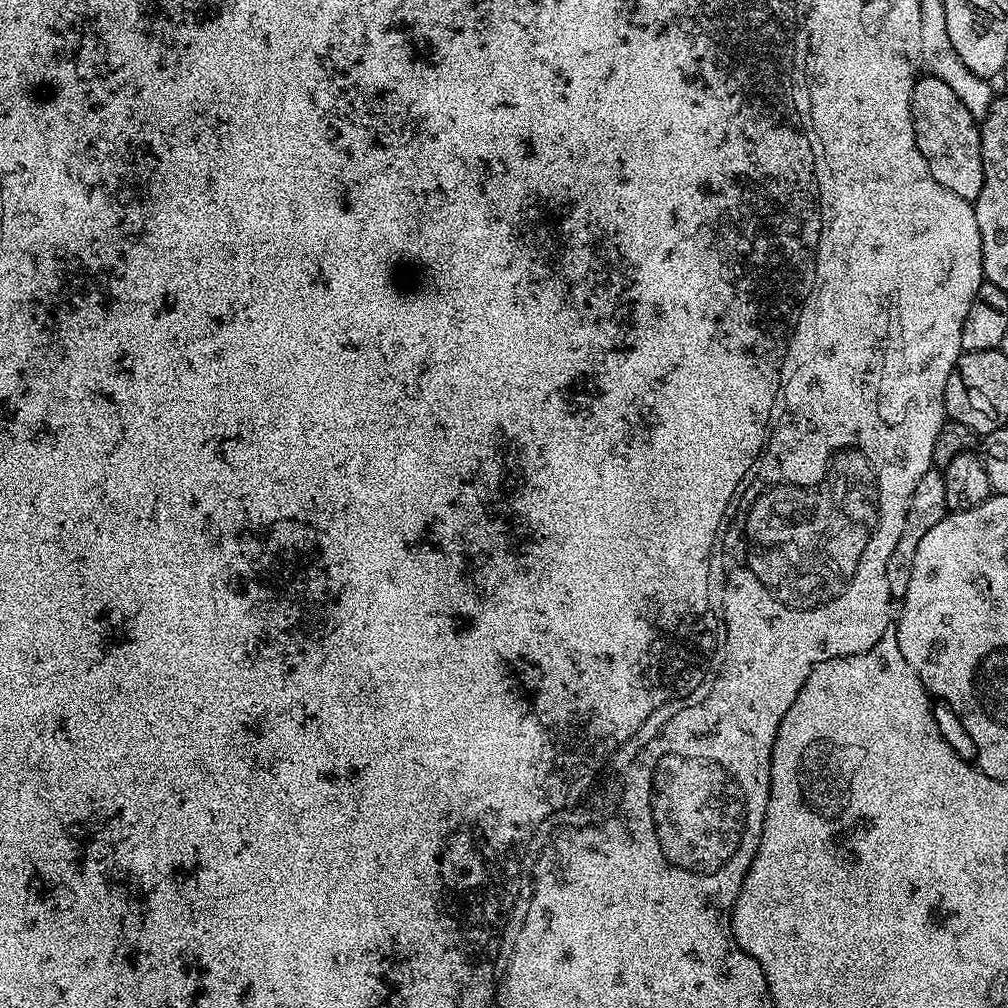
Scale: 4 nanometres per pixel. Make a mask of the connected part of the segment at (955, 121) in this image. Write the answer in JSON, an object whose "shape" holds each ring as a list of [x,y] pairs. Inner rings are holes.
{"shape":[[[921,75],[912,91],[912,121],[918,150],[922,158],[926,158],[926,166],[930,166],[934,182],[946,186],[950,194],[958,194],[958,198],[974,202],[978,194],[982,194],[984,181],[980,124],[970,110],[962,106],[958,94],[954,94],[954,90],[950,90],[942,78]]]}

